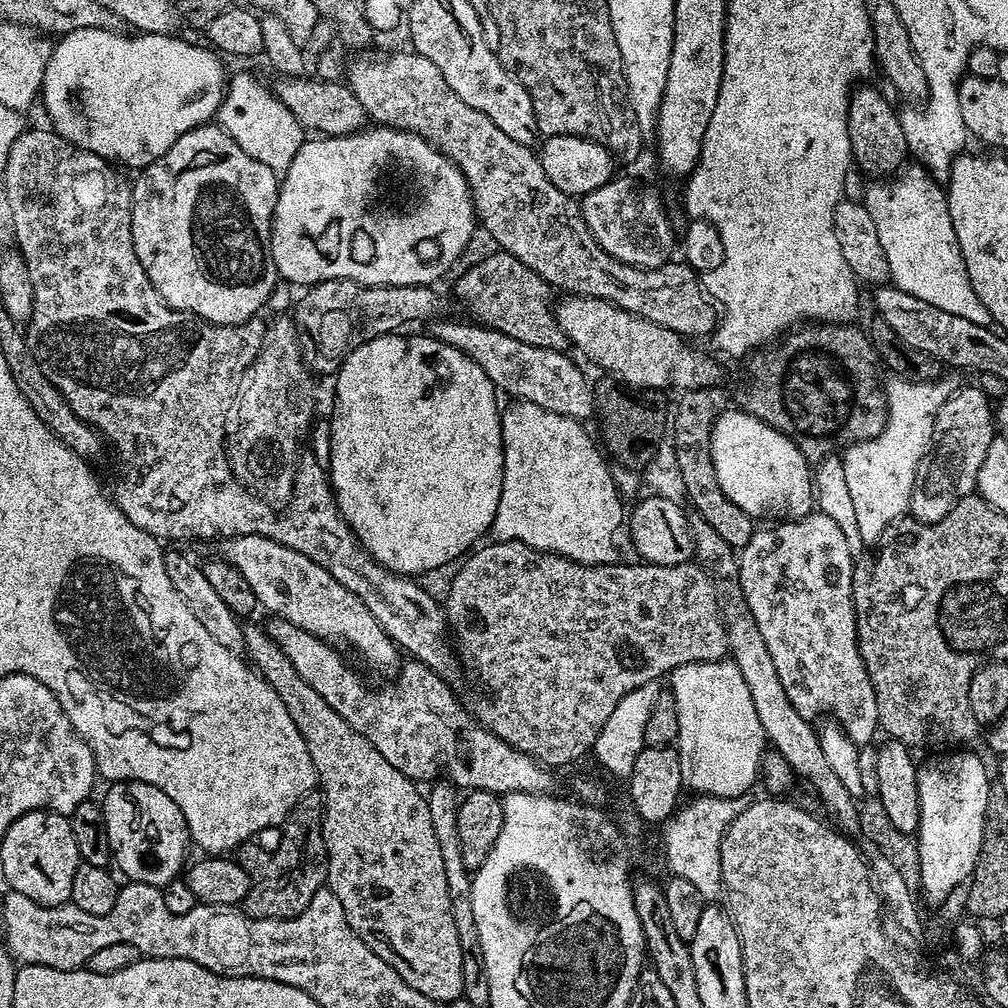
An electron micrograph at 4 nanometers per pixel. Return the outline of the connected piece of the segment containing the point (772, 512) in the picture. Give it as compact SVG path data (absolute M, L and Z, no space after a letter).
M721 411L710 442L714 474L722 494L747 516L773 516L773 521L801 520L814 508L814 472L800 447L774 430L759 415Z

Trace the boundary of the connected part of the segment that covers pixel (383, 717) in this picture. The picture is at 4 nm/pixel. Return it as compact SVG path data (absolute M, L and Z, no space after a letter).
M279 618L269 619L269 624L266 624L266 631L268 637L279 646L282 650L282 654L286 654L286 658L290 658L290 666L294 666L294 670L298 670L298 674L302 674L302 682L306 682L314 690L318 690L318 694L322 694L324 701L329 704L334 711L338 713L345 720L348 725L354 730L358 730L358 734L362 734L362 738L366 738L374 746L374 750L378 750L378 754L382 754L382 758L386 758L386 762L390 762L390 766L394 766L394 770L398 770L403 776L409 776L414 782L421 782L420 780L428 780L432 782L437 779L436 776L440 771L444 771L449 781L455 784L457 789L460 790L475 790L477 792L495 792L497 794L507 794L510 792L535 792L537 794L548 794L553 791L552 788L552 776L553 773L549 771L545 765L540 761L533 758L533 756L527 756L525 752L519 752L517 748L511 748L506 742L502 742L502 738L495 736L490 730L486 730L477 721L475 715L471 711L468 712L462 705L456 701L456 696L450 689L444 685L445 677L441 673L433 672L431 668L425 666L420 660L413 660L411 658L405 659L404 669L400 672L400 677L396 680L396 688L392 688L387 692L386 689L380 688L367 688L366 685L360 681L360 676L352 668L347 668L344 665L344 660L339 656L337 649L333 645L329 644L326 640L320 640L314 634L310 634L306 630L302 630L298 626L294 626L290 622Z

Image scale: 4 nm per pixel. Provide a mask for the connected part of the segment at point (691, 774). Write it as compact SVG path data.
M725 658L678 666L672 669L671 680L673 689L680 688L678 718L681 724L678 726L675 747L680 753L684 788L693 788L692 792L696 794L718 797L751 793L752 783L757 783L760 765L766 755L766 741L762 722L758 722L758 714L754 710L754 698L750 698L750 690L742 674L738 674L736 663L731 658Z

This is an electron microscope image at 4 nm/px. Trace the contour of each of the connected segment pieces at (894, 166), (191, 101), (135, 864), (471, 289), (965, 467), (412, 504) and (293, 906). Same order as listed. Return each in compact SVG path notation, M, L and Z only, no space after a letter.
M859 85L848 101L847 133L850 134L851 152L855 167L870 174L888 176L900 170L909 151L899 113L895 107L892 108L887 98L878 89L870 85Z
M83 28L63 33L46 62L42 101L48 111L47 123L61 138L109 162L143 170L162 158L182 134L209 123L219 113L230 80L227 75L224 77L225 61L211 47L187 44L176 34L128 35L132 36L119 36L112 28Z
M127 778L109 784L112 785L102 799L102 807L115 867L120 867L133 884L163 888L181 875L186 864L184 855L190 849L188 823L182 810L153 784Z
M496 250L493 256L480 260L469 272L460 276L456 284L456 296L464 303L464 308L469 312L475 323L484 325L485 328L493 328L502 334L510 334L510 338L518 338L518 342L526 342L526 346L542 346L546 350L555 352L565 351L569 347L568 339L563 330L558 326L553 305L548 305L548 299L552 296L553 289L530 266L518 262L510 253Z
M960 388L953 391L952 397L938 410L934 418L932 443L928 453L916 467L914 486L910 494L908 512L911 519L922 524L933 524L946 514L962 498L976 492L978 470L986 450L994 438L994 404L980 388Z
M404 334L379 336L358 346L358 350L351 352L344 360L339 372L335 373L336 405L330 413L332 433L330 434L330 462L326 465L326 471L332 482L332 493L336 496L336 505L340 508L344 520L352 528L361 546L382 567L389 568L400 576L420 578L423 572L432 572L435 568L450 563L451 560L459 561L477 543L475 540L483 532L487 533L491 529L494 514L498 510L498 498L502 494L502 474L504 473L504 443L500 429L502 408L501 405L496 405L498 389L490 382L486 370L482 370L478 362L462 354L462 350L454 350L454 346L446 346L446 342L435 340L430 334L400 335Z
M305 795L292 808L292 813L282 825L281 846L273 853L259 847L256 842L245 842L239 845L238 859L250 878L250 890L242 905L245 916L255 920L290 920L293 916L302 914L306 906L310 906L310 898L319 888L325 887L328 878L328 851L324 845L324 822L322 808L315 795Z

